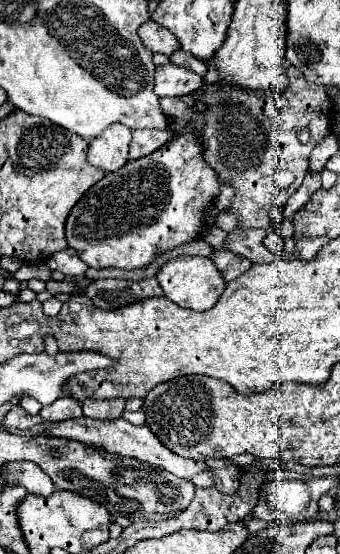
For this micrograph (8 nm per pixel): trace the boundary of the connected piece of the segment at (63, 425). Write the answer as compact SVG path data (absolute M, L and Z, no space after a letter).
M87 416L83 418L75 418L75 420L67 420L67 422L59 422L55 426L49 428L51 436L63 436L63 438L71 438L71 440L79 440L83 444L89 446L101 446L107 452L113 454L121 454L121 456L131 456L131 458L139 458L143 462L149 462L153 466L165 468L167 472L179 476L179 478L193 478L195 474L207 470L203 462L193 462L187 458L181 458L177 454L173 454L169 448L163 448L163 444L155 438L155 434L147 428L147 426L133 426L129 422L125 422L123 418L115 418L115 420L91 420Z

